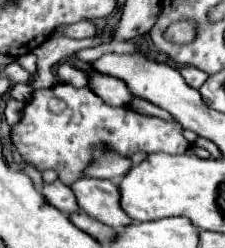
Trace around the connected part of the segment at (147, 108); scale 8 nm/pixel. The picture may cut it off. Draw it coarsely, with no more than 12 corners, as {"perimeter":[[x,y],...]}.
{"perimeter":[[135,97],[130,106],[141,114],[164,120],[172,118],[166,110],[145,99]]}

